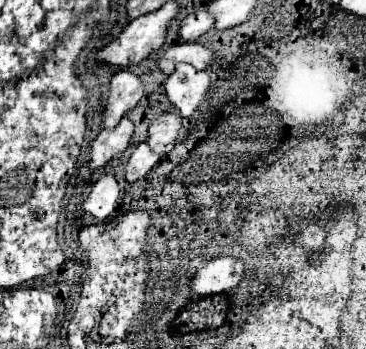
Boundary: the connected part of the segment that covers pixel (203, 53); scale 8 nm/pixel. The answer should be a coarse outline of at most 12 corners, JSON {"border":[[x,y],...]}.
{"border":[[182,42],[158,56],[164,74],[174,64],[190,64],[204,70],[212,62],[212,52],[202,44]]}

